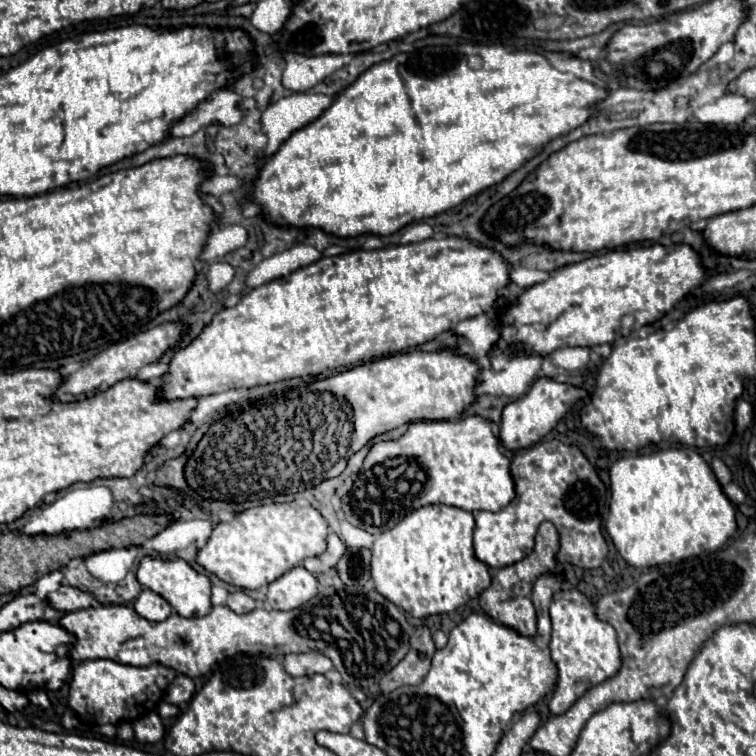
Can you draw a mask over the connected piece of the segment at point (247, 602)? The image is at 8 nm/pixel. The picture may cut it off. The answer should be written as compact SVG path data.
M242 590L230 594L226 604L228 604L234 612L238 612L238 614L246 614L246 612L252 612L252 610L256 608L256 600L252 600L252 598L250 598L246 592L242 592Z

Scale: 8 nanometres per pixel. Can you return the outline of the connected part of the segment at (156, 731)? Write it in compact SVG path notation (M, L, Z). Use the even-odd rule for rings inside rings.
M148 712L134 722L134 732L138 742L158 742L164 736L164 722L158 712Z

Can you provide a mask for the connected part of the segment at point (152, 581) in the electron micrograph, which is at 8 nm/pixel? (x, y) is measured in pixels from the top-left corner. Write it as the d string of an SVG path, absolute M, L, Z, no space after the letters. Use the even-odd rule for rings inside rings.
M144 558L138 566L138 582L152 592L160 594L180 616L206 616L212 608L210 602L210 578L196 572L188 562L174 558L174 560L162 560L162 558Z

